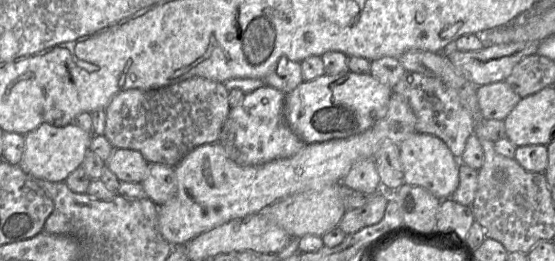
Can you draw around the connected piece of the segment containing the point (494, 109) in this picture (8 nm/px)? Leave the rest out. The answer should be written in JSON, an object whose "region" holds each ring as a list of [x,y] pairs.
{"region":[[[504,80],[477,86],[477,100],[484,119],[503,121],[521,97]]]}

